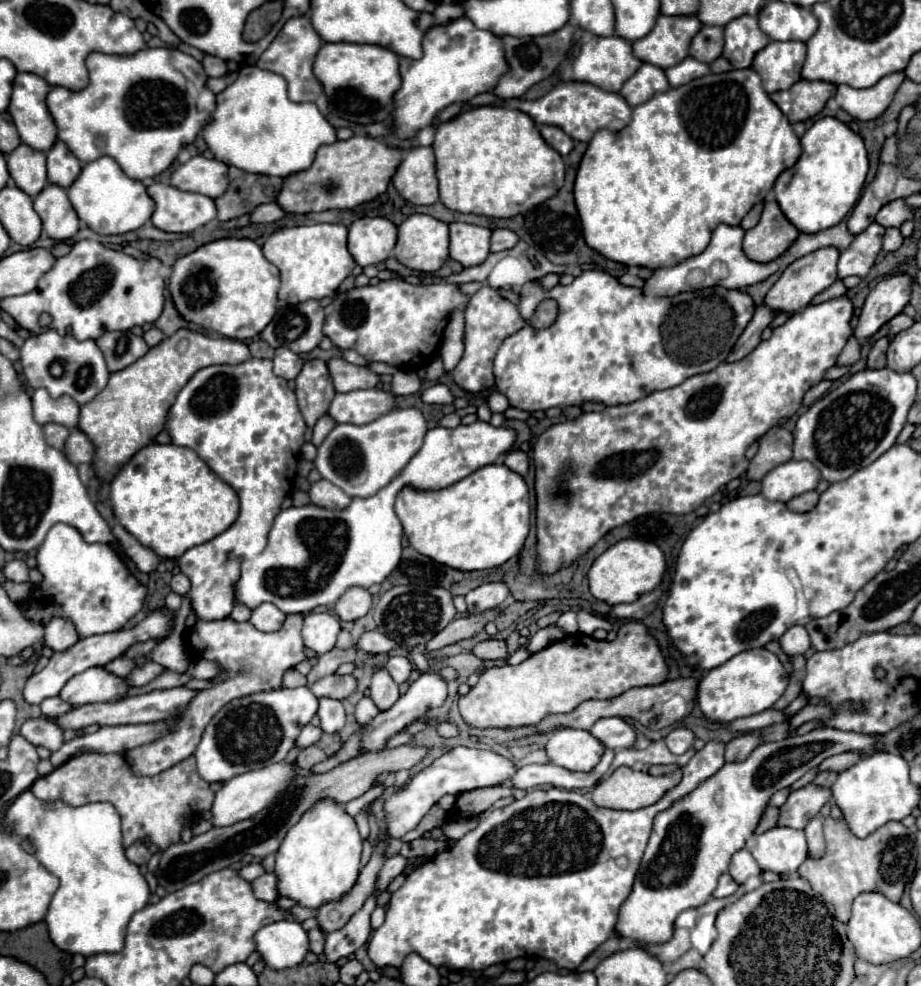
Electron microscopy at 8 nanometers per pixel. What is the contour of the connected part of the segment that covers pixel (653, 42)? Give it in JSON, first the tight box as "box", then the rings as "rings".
{"box":[632,14,702,68],"rings":[[[660,14],[656,26],[644,38],[632,42],[634,56],[642,62],[670,68],[688,56],[688,46],[702,24],[694,16],[664,16]]]}

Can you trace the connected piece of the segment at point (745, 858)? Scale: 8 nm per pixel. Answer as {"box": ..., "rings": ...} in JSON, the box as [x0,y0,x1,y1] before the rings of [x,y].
{"box":[730,848,762,884],"rings":[[[742,848],[738,850],[734,856],[732,856],[732,862],[730,862],[730,876],[738,882],[738,884],[744,884],[750,876],[758,876],[762,870],[760,866],[756,864],[754,856]]]}

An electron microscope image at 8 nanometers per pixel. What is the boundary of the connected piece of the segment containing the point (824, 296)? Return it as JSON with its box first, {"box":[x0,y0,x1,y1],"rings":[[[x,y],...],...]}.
{"box":[812,280,846,304],"rings":[[[836,280],[830,288],[826,288],[824,292],[820,292],[820,294],[816,294],[814,298],[812,298],[812,304],[822,304],[822,302],[828,302],[830,298],[840,298],[840,296],[844,296],[846,294],[846,286],[840,282],[840,280]]]}

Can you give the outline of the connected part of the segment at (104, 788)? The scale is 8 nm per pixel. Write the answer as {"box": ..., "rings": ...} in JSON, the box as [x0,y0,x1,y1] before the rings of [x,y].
{"box":[30,752,214,850],"rings":[[[86,752],[86,754],[78,754],[78,756],[70,758],[68,762],[58,766],[54,772],[38,778],[30,790],[42,800],[64,800],[64,802],[70,802],[72,806],[82,806],[88,802],[114,804],[120,818],[122,818],[122,834],[124,834],[124,846],[126,848],[130,844],[134,844],[136,840],[146,840],[146,838],[150,838],[150,842],[154,842],[154,844],[158,844],[160,850],[166,850],[168,846],[182,842],[180,832],[184,828],[184,822],[194,820],[202,812],[208,812],[212,808],[212,802],[214,802],[214,790],[196,772],[194,756],[188,756],[186,760],[178,762],[176,766],[172,766],[172,768],[168,768],[156,776],[136,776],[132,772],[132,768],[128,766],[124,754],[96,754],[96,752],[88,754]]]}

